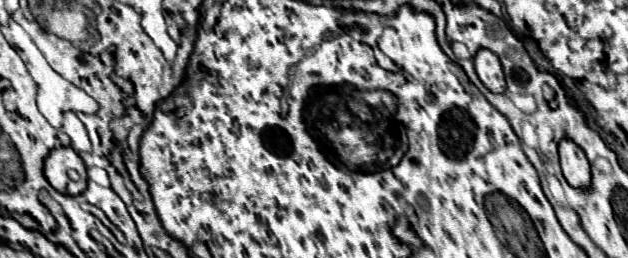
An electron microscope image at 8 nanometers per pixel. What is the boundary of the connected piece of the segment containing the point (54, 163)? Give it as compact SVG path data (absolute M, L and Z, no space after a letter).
M55 148L49 152L45 160L45 178L57 192L67 196L77 196L87 188L85 164L73 148Z

